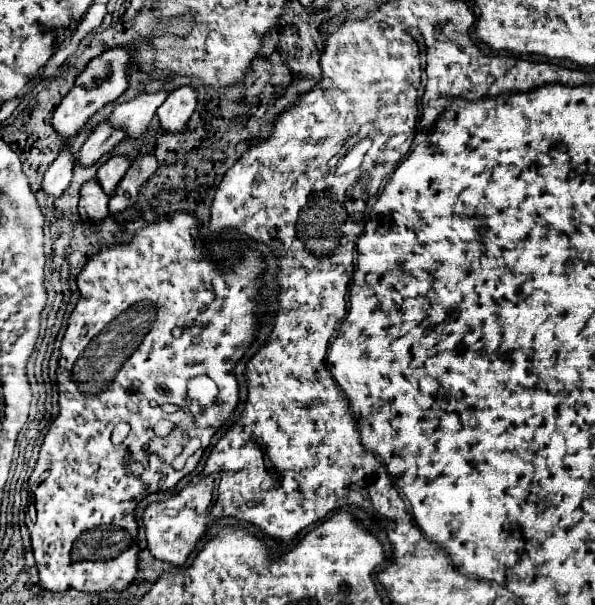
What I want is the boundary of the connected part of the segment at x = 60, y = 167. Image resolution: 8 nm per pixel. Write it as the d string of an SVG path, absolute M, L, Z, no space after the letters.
M65 145L65 147L59 151L57 159L49 165L49 169L47 169L47 173L45 173L43 191L45 191L47 195L59 197L59 195L67 189L67 185L69 185L69 181L71 181L75 163L77 163L77 155L69 151L69 145Z

